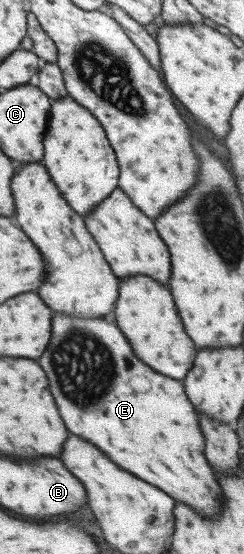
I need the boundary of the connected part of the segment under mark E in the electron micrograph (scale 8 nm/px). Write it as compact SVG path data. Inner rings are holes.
M55 315L51 319L49 347L43 351L37 363L49 379L49 391L71 435L77 435L83 441L95 445L119 469L157 487L174 502L189 505L203 519L209 519L209 522L216 521L223 505L223 496L214 471L206 457L203 457L203 434L199 430L197 413L189 403L181 381L165 377L133 357L125 335L119 331L115 321L107 321L105 318L69 319ZM89 393L93 393L101 403L89 403Z

